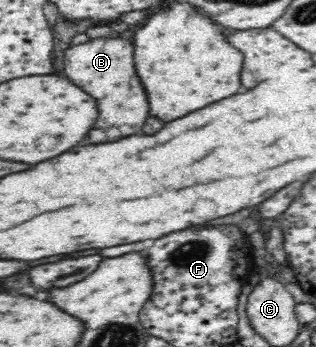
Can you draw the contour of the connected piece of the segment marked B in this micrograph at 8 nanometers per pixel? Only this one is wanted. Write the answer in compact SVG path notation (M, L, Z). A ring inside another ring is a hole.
M118 33L116 36L99 36L84 43L72 45L65 51L65 69L63 73L79 85L83 91L93 95L99 107L99 119L89 133L91 143L105 143L101 139L127 137L133 133L141 133L141 125L149 117L149 103L145 95L143 82L139 80L135 68L135 49L128 38ZM121 91L121 93L113 93ZM99 131L99 133L95 133Z

